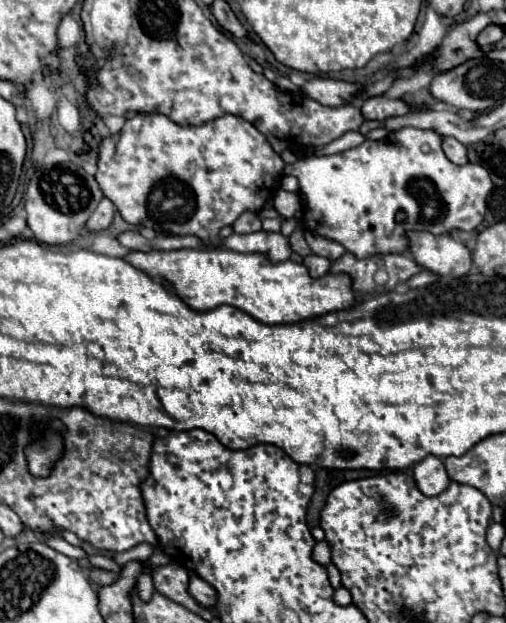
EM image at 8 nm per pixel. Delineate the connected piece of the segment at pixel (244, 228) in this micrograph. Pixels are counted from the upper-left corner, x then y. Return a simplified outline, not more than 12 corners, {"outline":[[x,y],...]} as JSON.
{"outline":[[243,213],[235,223],[235,233],[261,231],[257,213]]}

